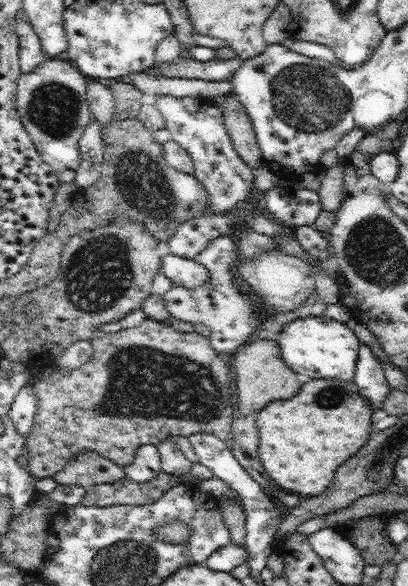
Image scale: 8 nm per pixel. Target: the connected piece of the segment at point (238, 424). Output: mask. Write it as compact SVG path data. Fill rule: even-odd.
M256 414L254 416L238 416L233 419L233 435L235 440L230 445L231 452L236 461L248 472L249 476L262 487L274 488L270 476L266 476L264 466L258 458L258 432L256 432Z

